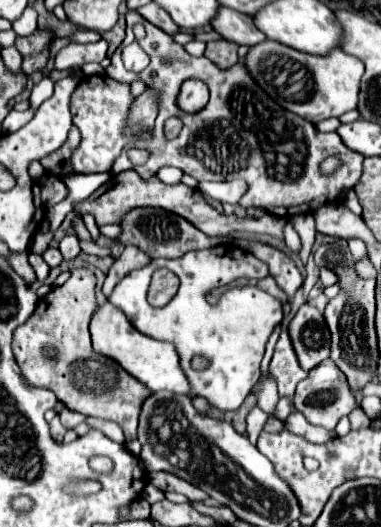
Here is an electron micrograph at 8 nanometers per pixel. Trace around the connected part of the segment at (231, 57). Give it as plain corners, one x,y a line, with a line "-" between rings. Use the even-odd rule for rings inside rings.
216,40
216,42
208,42
208,44
206,44
204,56
206,56
208,60
212,60
218,68
226,70
226,68
230,68
230,66
234,66
234,64
238,62
236,50
238,50
238,44
234,44
234,42

